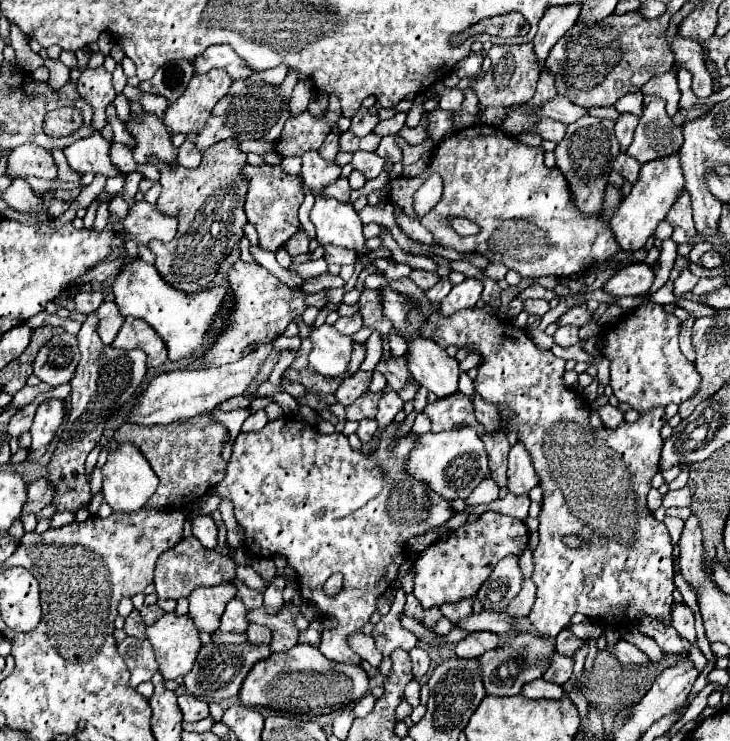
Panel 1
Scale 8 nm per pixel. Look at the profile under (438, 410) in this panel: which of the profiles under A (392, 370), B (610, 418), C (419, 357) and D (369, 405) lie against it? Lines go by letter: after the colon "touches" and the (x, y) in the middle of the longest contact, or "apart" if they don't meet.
A: apart
B: apart
C: touches (448, 395)
D: apart

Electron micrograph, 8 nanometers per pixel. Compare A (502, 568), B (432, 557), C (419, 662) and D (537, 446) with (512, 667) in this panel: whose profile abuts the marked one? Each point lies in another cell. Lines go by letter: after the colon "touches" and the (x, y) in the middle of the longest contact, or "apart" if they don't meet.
A: apart
B: apart
C: apart
D: touches (539, 633)

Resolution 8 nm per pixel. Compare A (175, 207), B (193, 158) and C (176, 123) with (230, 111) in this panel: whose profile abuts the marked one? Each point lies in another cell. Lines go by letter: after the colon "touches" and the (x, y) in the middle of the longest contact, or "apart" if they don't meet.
A: touches (221, 141)
B: touches (198, 148)
C: touches (214, 106)

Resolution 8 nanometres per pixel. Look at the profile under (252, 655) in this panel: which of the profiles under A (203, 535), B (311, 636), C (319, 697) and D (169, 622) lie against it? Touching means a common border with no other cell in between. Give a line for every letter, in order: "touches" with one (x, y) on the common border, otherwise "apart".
A: apart
B: apart
C: touches (251, 667)
D: touches (194, 661)

